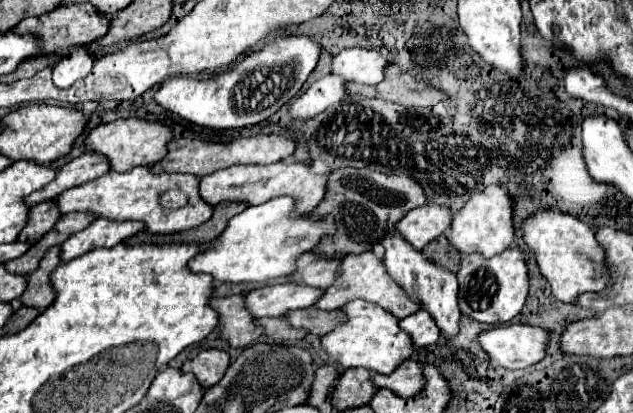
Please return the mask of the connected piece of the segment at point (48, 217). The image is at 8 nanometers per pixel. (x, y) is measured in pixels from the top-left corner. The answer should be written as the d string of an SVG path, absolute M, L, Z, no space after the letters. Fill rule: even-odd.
M44 201L34 207L30 207L30 219L26 223L26 229L18 235L16 241L30 241L36 243L38 237L42 237L46 231L52 229L52 225L58 221L60 211L54 205L54 201Z

